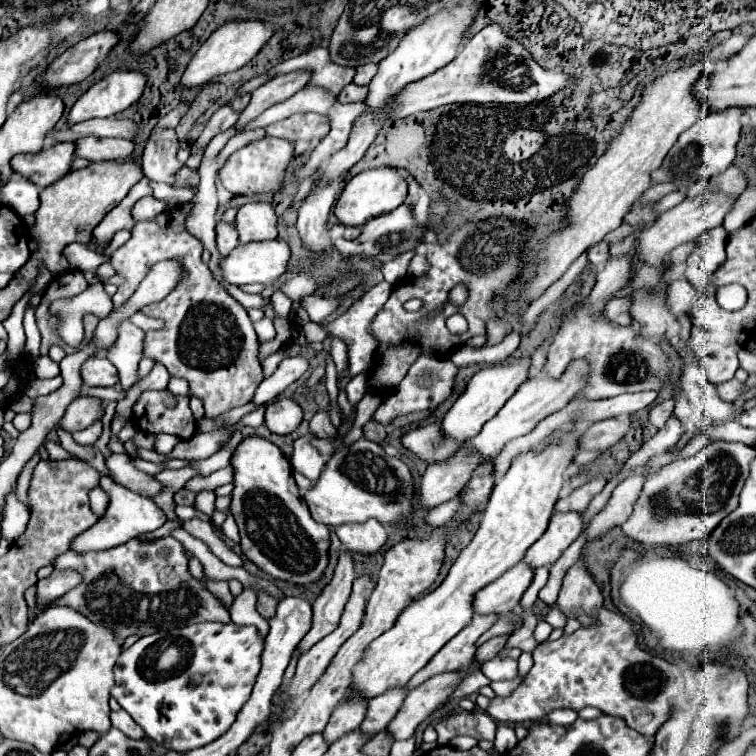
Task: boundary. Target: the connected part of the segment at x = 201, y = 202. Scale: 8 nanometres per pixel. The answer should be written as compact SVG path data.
M228 128L220 134L216 134L202 158L200 164L200 184L198 184L198 194L192 198L194 200L194 210L192 216L186 220L186 228L194 234L198 234L200 242L204 244L204 248L208 248L212 252L212 260L210 260L210 268L216 268L216 260L220 258L216 242L214 242L214 226L216 226L216 208L218 208L218 200L216 200L216 172L220 168L220 164L214 160L216 154L222 150L222 146L236 134L236 128Z

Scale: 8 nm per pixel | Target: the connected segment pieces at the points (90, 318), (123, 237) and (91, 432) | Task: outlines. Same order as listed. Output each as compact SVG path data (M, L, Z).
M89 314L84 317L85 338L84 342L82 342L82 345L78 348L78 350L82 350L86 344L90 344L90 342L92 342L92 337L98 323L99 318L95 315Z
M120 230L120 232L116 232L116 234L114 234L112 244L104 250L104 254L106 254L106 256L110 256L110 254L112 254L114 250L118 250L118 248L128 240L128 238L130 238L130 232L128 232L128 230Z
M96 420L96 422L90 424L88 428L80 430L78 434L72 434L72 438L74 438L78 444L86 446L86 444L94 444L94 442L100 438L100 434L102 434L102 422Z

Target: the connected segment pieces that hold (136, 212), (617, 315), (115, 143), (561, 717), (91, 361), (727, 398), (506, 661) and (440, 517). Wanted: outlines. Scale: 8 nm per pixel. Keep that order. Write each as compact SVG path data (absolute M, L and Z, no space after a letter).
M146 196L146 198L140 198L136 204L134 204L134 208L132 208L132 216L134 216L134 220L150 220L150 218L154 218L156 214L160 214L160 212L164 212L166 210L166 202L162 202L162 200L156 200L156 198L152 198L152 196Z
M614 298L614 300L610 300L610 302L604 306L604 316L606 316L612 324L628 326L628 324L630 324L628 308L630 308L630 300L628 300L628 298Z
M80 138L76 144L76 156L86 158L90 162L98 160L118 160L128 158L134 150L134 144L126 138Z
M556 710L556 712L550 712L548 714L548 722L550 724L560 724L560 726L566 726L570 722L574 722L578 718L578 714L574 710Z
M92 356L92 358L88 358L82 364L80 374L82 374L82 382L86 386L114 386L118 382L116 368L104 356Z
M732 378L732 380L724 382L724 384L718 384L716 390L718 390L718 396L720 396L724 402L734 402L736 398L740 398L740 396L744 394L744 386L746 386L744 382Z
M492 658L488 662L484 662L482 666L482 672L490 678L490 680L510 680L518 674L518 668L516 668L516 660L512 658Z
M458 496L456 498L452 498L450 502L444 502L442 506L436 506L436 508L432 508L428 514L426 514L426 518L424 518L424 522L428 524L428 526L442 526L446 520L450 520L450 516L456 512L456 508L458 508Z

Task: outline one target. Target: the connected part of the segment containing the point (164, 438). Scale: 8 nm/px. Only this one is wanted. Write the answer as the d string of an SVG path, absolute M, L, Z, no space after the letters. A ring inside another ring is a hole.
M158 434L158 436L156 436L156 452L170 454L178 442L180 442L180 438L178 438L178 436L170 436L170 434Z

